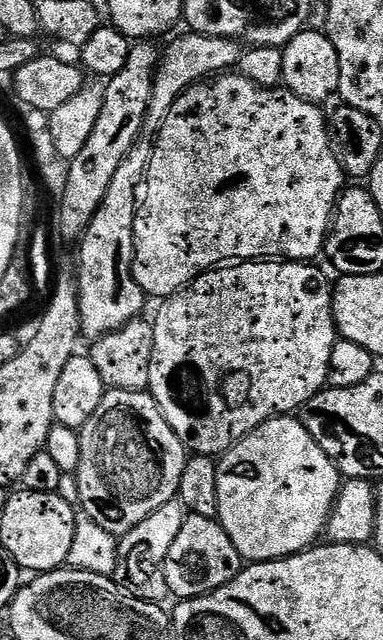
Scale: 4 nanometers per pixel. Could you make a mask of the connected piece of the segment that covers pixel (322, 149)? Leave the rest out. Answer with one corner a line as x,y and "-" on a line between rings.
223,72
206,80
200,80
187,87
183,95
173,104
166,120
158,127
159,139
154,139
151,147
151,163
146,179
141,187
139,209
135,211
135,255
133,256
133,276
144,295
151,294
158,300
166,300
182,290
199,275
214,270
220,264
232,260
286,260
289,262
311,262
325,250
327,231
335,213
335,204
345,189
345,175
341,164
331,150
327,135
327,118
320,107
307,102
286,88
264,88
250,82
238,72

